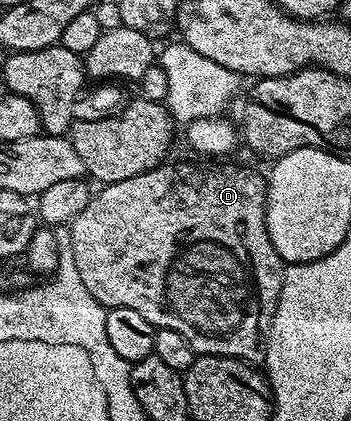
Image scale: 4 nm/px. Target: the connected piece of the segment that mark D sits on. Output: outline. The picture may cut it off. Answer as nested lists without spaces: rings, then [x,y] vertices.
[[[181,161],[178,165],[169,164],[162,163],[131,179],[101,185],[98,193],[96,190],[90,196],[87,207],[83,207],[83,211],[79,211],[79,215],[68,222],[70,249],[74,252],[74,268],[79,271],[79,279],[83,279],[83,287],[87,287],[87,291],[91,291],[91,295],[95,295],[95,299],[106,310],[131,307],[131,311],[139,311],[139,315],[143,315],[143,319],[147,319],[147,323],[151,323],[154,329],[179,331],[179,335],[183,335],[183,339],[191,343],[194,354],[202,357],[234,357],[250,363],[260,362],[283,283],[283,262],[271,243],[271,235],[265,222],[266,178],[262,174],[260,177],[253,169],[240,169],[237,165],[192,165],[189,161]]]

